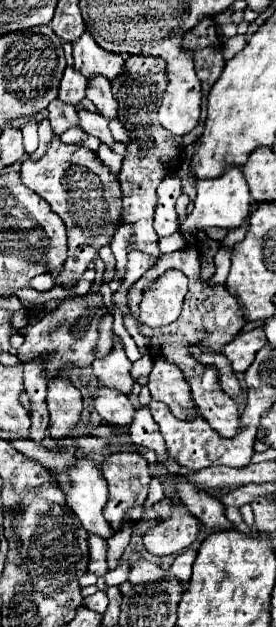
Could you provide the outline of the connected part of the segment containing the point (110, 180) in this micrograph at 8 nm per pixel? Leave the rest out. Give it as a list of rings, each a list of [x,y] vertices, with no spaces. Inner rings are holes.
[[[54,135],[52,145],[48,153],[40,161],[30,161],[26,159],[22,163],[22,183],[36,191],[42,199],[48,201],[54,213],[64,221],[66,231],[68,231],[68,259],[54,279],[54,287],[66,287],[66,285],[78,285],[82,279],[82,273],[88,269],[88,265],[96,259],[96,253],[100,247],[110,245],[116,229],[120,227],[118,223],[118,207],[122,207],[122,191],[118,187],[118,177],[108,171],[108,167],[86,147],[78,145],[64,145],[58,135]],[[74,167],[82,167],[82,171],[90,171],[90,175],[98,175],[98,191],[94,195],[82,195],[82,191],[70,191],[66,187],[66,175],[74,171]]]

